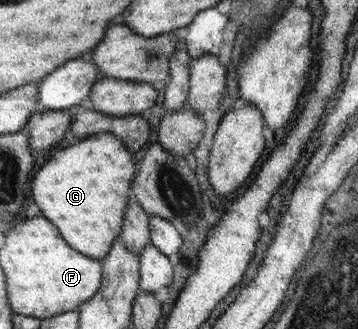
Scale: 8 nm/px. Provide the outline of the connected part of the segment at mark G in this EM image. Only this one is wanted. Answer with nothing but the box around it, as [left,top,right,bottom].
[31,134,137,261]

